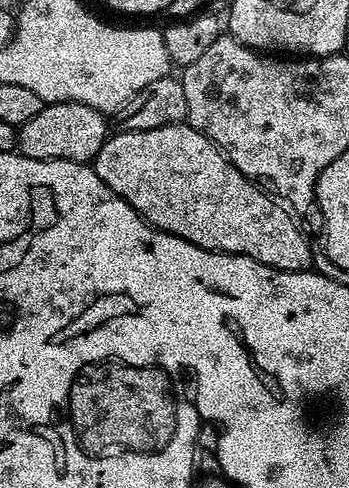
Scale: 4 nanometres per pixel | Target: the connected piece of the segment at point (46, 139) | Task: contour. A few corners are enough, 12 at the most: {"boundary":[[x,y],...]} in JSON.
{"boundary":[[50,102],[18,130],[28,159],[91,163],[109,119]]}

